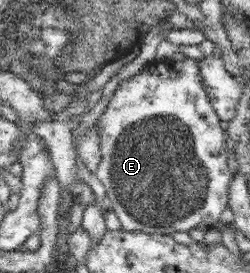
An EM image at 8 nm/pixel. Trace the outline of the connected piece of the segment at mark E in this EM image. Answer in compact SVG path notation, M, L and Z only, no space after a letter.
M185 58L183 62L150 62L140 74L123 80L107 109L99 116L101 166L97 188L110 199L113 209L127 232L137 230L150 235L188 232L202 224L220 227L221 212L228 207L229 182L232 174L225 151L226 131L215 113L201 78L199 61Z

